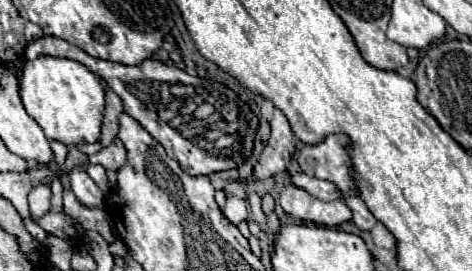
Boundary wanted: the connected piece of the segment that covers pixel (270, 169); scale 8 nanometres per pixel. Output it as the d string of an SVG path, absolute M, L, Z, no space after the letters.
M274 109L274 117L270 121L270 137L264 143L262 155L254 165L248 181L262 181L286 171L292 161L294 145L294 133L288 125L288 119L280 109Z

